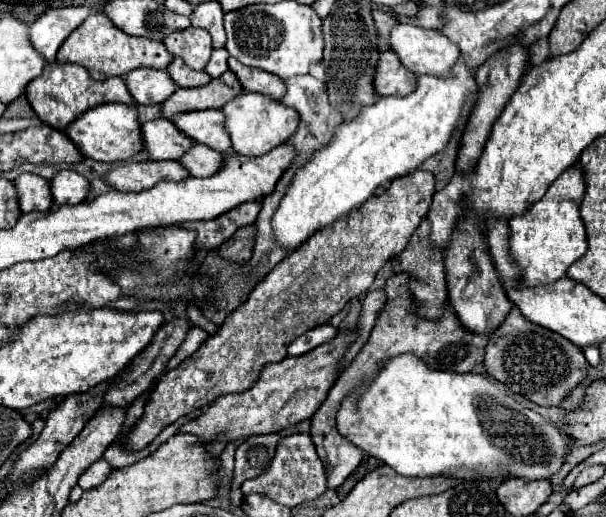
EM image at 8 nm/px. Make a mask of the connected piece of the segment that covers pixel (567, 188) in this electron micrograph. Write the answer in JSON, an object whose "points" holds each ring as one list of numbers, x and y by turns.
{"points":[[570,166,548,192,528,206,520,216,510,218,510,254,522,268,522,286,542,286,560,280,572,262,586,252,586,230,580,218,580,202,586,194,582,168]]}

